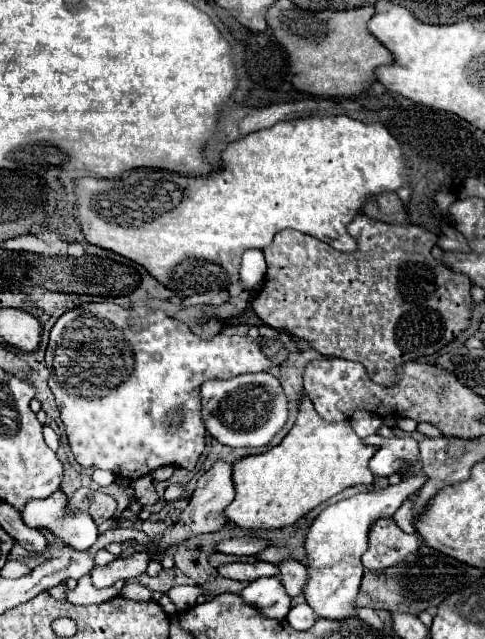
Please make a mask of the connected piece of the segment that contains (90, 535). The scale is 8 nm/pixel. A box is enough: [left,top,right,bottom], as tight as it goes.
[19,489,97,549]

